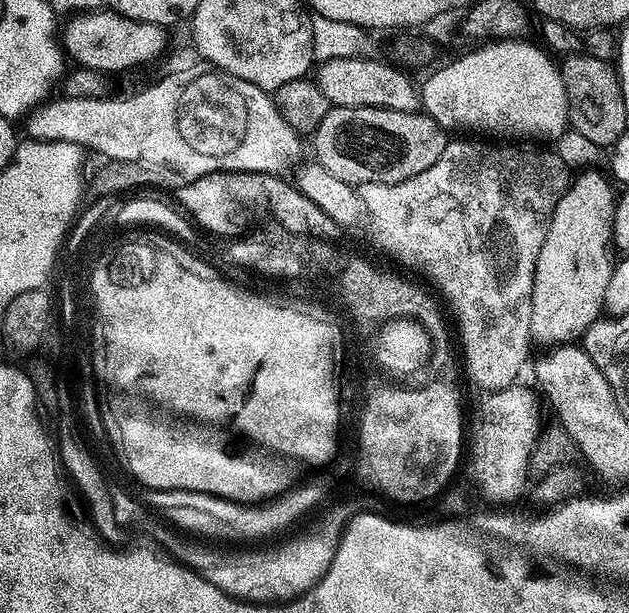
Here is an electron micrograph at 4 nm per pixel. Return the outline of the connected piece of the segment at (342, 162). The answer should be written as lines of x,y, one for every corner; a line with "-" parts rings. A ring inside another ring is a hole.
332,107
325,118
321,118
321,126
313,133
315,140
315,156
318,167
325,169
335,178
354,186
365,184
396,184
413,178
413,174
421,174
421,170
429,170
437,158
445,151
449,143
448,129
441,127
432,116
420,110
402,112
401,110
385,110
384,108
337,108

